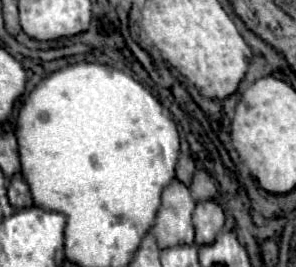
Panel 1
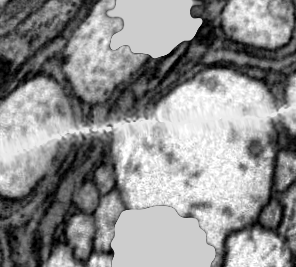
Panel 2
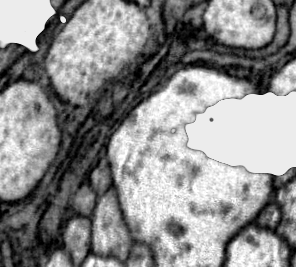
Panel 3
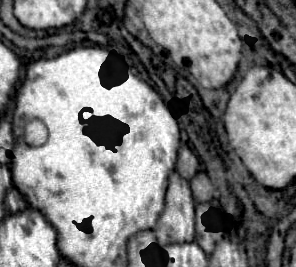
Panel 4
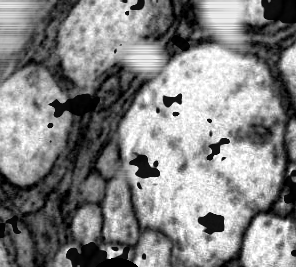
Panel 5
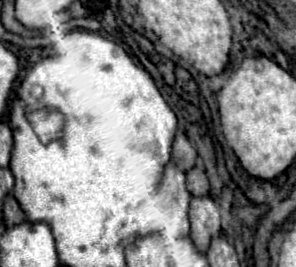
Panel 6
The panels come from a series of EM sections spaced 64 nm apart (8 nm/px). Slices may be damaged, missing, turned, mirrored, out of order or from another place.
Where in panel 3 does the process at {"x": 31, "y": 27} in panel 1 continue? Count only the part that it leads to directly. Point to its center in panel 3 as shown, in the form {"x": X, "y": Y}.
{"x": 241, "y": 16}

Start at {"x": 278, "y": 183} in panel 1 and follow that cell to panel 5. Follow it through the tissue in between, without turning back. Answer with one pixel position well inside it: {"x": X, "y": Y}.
{"x": 25, "y": 123}

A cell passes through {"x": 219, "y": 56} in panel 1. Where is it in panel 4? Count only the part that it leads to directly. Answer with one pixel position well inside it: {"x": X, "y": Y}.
{"x": 183, "y": 18}

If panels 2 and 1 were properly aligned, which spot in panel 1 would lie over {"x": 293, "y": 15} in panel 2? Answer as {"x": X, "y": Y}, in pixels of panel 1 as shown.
{"x": 17, "y": 1}

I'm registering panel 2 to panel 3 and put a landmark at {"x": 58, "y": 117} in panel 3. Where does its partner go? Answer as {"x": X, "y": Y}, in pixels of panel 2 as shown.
{"x": 77, "y": 112}

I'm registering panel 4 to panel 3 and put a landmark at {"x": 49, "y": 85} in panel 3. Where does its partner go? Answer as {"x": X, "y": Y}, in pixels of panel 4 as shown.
{"x": 240, "y": 73}

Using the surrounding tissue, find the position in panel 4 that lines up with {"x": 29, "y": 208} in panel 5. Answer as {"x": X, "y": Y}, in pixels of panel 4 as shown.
{"x": 266, "y": 208}

